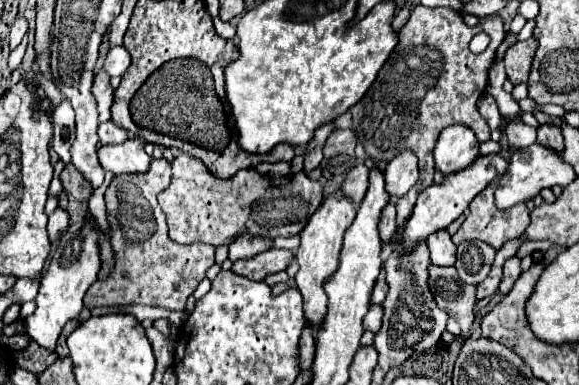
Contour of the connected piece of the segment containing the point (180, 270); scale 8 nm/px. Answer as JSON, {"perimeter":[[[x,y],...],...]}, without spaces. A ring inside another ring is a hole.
{"perimeter":[[[165,158],[153,160],[151,170],[145,174],[121,174],[111,180],[105,192],[105,204],[111,248],[115,252],[115,268],[107,278],[97,280],[87,290],[83,300],[87,308],[147,304],[169,310],[185,310],[187,298],[205,278],[207,268],[215,264],[215,248],[211,244],[181,246],[169,240],[165,214],[157,204],[157,194],[163,192],[169,186],[169,182],[171,164]]]}

